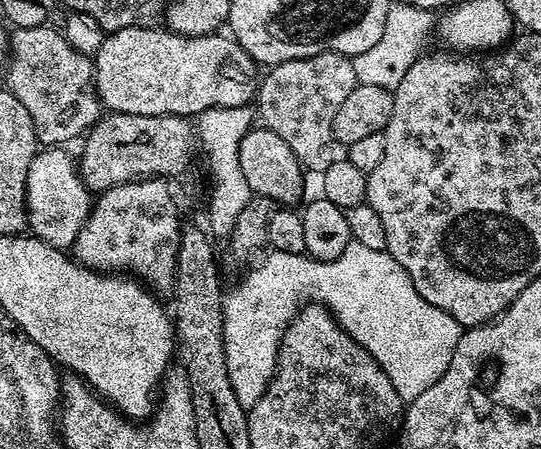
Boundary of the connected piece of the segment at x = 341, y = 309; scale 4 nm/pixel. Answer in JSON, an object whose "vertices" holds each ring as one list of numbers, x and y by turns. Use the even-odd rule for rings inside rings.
{"vertices":[[352,241,346,248,346,252,342,252,342,256,338,256,338,260,334,260,333,262,318,262,315,258,307,257,304,254,278,254,275,252,265,253,260,260,260,266,254,267,237,284,236,291,232,295,229,293,224,299,224,351,226,352,226,364,228,365,230,384,234,388,234,396,238,396,238,404,242,404,245,408,250,408,260,399,262,392,266,392,266,388,270,384,273,374,276,373,276,357,280,351,280,337,284,335,284,329,295,318,298,307,305,300,311,300,313,303,327,306,332,311,336,321,340,323,341,328,358,344,362,344,362,348,366,348,366,352,370,352,370,356,374,356,374,360,380,365,380,370,386,372,386,376,390,378,390,384,394,384,394,392,398,392,398,396,406,404,413,402,418,396,422,396,422,392,426,392,426,388,430,388,430,384,437,382,442,376,442,372,446,372,446,368,450,364,450,356,454,356,454,348,460,339,462,327,460,323,454,320,454,316,442,312,442,308,431,306,430,303,422,298,414,288,410,276,392,259,391,254,383,250,375,250,374,248,362,248,362,244]]}

